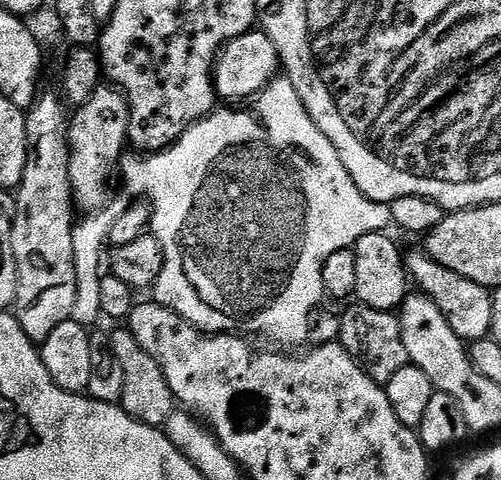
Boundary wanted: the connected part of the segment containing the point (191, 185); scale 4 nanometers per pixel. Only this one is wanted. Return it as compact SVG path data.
M274 78L272 82L256 96L252 97L244 106L221 106L209 113L209 115L198 120L195 124L190 124L189 128L179 139L170 144L161 152L155 152L149 155L129 154L120 161L119 176L125 179L125 188L133 195L133 198L144 198L152 211L151 232L157 237L157 240L163 246L163 254L165 261L163 262L163 270L159 274L156 284L153 285L151 292L155 294L156 303L167 306L171 310L175 310L175 314L179 314L183 318L187 318L187 322L191 322L200 330L200 332L208 332L210 334L249 334L245 332L254 332L257 336L266 336L269 340L274 340L274 345L280 346L285 350L301 350L306 346L316 346L319 344L328 344L338 339L341 331L341 321L336 315L332 316L329 312L321 309L321 303L326 303L327 297L325 287L323 286L323 262L327 262L327 258L331 258L331 254L335 254L335 250L343 250L344 248L352 248L359 242L359 238L363 238L363 234L371 234L372 232L385 232L390 225L393 224L391 218L391 210L389 205L380 204L371 198L367 198L359 190L359 186L355 186L355 182L351 178L351 174L347 174L347 170L343 166L343 162L339 158L339 154L335 150L335 146L331 146L331 142L327 138L327 134L323 134L323 130L319 130L319 126L315 126L315 122L311 118L311 114L307 114L307 110L303 106L303 102L299 98L299 94L295 90L295 86L288 78Z

